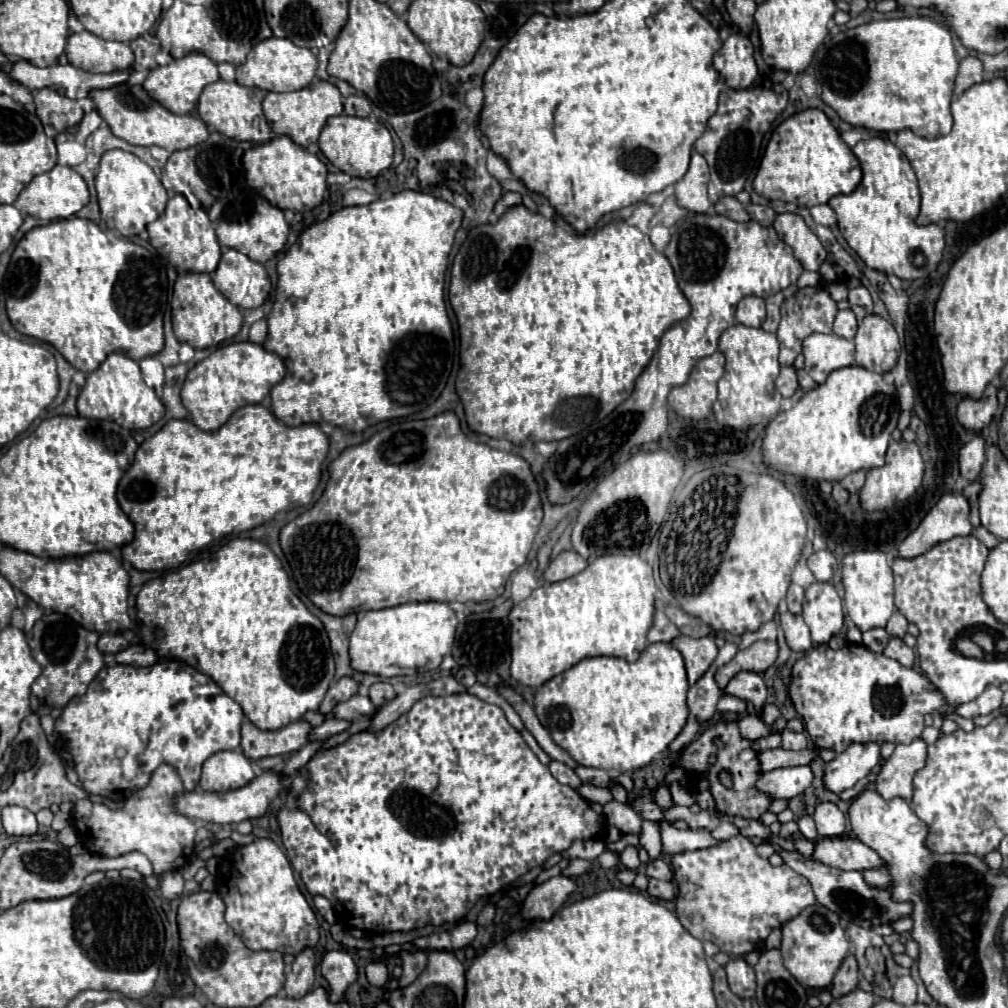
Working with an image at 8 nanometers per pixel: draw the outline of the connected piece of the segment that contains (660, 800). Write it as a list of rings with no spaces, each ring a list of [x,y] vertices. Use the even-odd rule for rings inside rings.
[[[659,786],[659,788],[655,790],[655,800],[657,800],[657,804],[659,804],[663,810],[675,806],[675,802],[673,802],[673,798],[671,798],[667,786]]]

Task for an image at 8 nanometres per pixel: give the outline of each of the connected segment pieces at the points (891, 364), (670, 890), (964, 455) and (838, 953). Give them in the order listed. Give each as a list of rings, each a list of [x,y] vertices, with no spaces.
[[[877,314],[865,316],[855,334],[855,362],[877,374],[885,374],[895,368],[899,358],[899,338],[889,320]]]
[[[649,878],[649,886],[647,886],[649,896],[659,898],[659,900],[673,900],[675,898],[675,888],[671,882],[663,882],[663,880],[655,880]]]
[[[975,434],[959,452],[959,472],[967,482],[975,482],[981,476],[981,466],[985,462],[985,440]]]
[[[821,904],[805,908],[797,918],[787,922],[783,928],[783,942],[781,942],[781,954],[785,968],[791,972],[791,976],[809,988],[829,988],[833,982],[835,972],[839,970],[843,958],[849,952],[849,942],[845,936],[845,930],[839,924],[839,916],[831,910],[827,910]]]

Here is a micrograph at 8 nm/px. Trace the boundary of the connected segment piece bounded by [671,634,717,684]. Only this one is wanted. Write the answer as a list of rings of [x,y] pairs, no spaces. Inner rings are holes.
[[[679,634],[677,638],[673,638],[671,644],[683,654],[689,684],[695,684],[707,672],[707,668],[711,666],[711,662],[717,656],[717,646],[711,636],[691,638],[691,636]]]

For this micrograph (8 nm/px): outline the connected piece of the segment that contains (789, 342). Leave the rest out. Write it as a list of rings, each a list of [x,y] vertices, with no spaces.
[[[821,286],[801,288],[791,298],[787,298],[781,306],[781,322],[779,322],[779,328],[777,328],[777,338],[779,338],[779,344],[781,344],[781,354],[779,354],[781,366],[793,366],[793,360],[801,352],[801,342],[809,334],[813,334],[813,332],[829,334],[831,328],[833,328],[833,316],[835,314],[837,314],[837,304],[831,300],[829,292]]]

